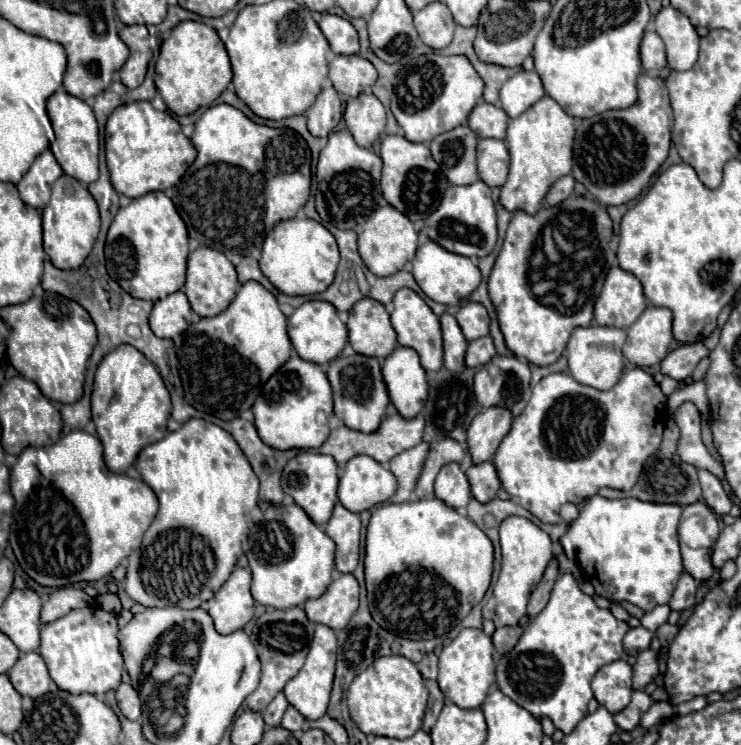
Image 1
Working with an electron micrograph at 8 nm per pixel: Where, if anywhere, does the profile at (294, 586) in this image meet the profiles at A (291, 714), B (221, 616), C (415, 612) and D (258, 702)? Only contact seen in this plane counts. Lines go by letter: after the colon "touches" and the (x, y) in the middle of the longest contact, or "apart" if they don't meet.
A: apart
B: touches (250, 585)
C: apart
D: touches (284, 608)

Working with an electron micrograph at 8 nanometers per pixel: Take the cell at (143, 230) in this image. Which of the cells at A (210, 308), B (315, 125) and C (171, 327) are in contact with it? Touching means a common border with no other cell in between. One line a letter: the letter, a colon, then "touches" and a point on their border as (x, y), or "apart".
A: touches (186, 268)
B: apart
C: touches (167, 295)

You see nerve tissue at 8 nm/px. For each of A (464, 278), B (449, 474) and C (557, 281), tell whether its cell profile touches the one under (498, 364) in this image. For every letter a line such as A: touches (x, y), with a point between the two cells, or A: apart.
A: apart
B: apart
C: touches (520, 358)

